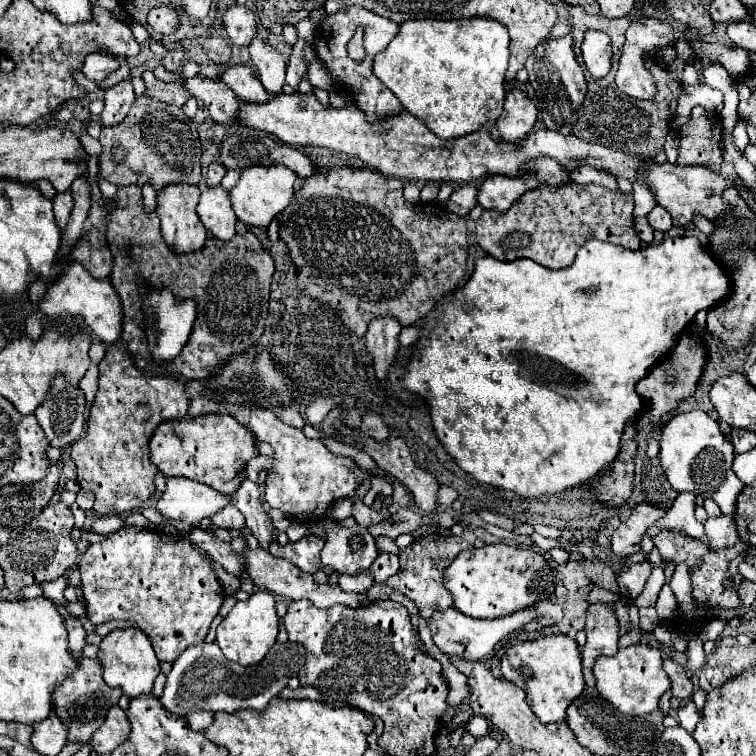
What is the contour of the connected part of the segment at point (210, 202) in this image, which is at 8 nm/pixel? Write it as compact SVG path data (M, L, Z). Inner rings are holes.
M223 186L201 190L201 198L197 204L197 214L203 226L219 240L231 240L235 234L235 212L229 202L227 190Z

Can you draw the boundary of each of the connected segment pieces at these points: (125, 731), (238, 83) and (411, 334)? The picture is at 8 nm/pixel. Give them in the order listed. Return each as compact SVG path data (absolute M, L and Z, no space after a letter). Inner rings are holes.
M113 706L99 730L91 736L89 744L99 754L111 754L117 746L121 746L131 734L131 722L127 722L125 710Z
M247 64L239 66L229 66L221 74L221 82L225 82L243 102L255 102L255 104L265 104L271 100L263 84L259 82L255 70Z
M407 326L407 328L403 328L401 330L401 346L411 346L411 344L415 344L419 338L421 338L421 332L423 332L423 328L421 326Z

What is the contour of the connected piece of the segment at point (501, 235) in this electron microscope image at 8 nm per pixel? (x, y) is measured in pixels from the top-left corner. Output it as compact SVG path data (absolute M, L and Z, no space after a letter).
M563 184L563 186L539 186L527 190L507 212L485 210L477 222L477 242L479 246L497 260L519 260L529 258L545 268L565 268L575 260L577 250L587 240L603 240L619 244L629 250L639 250L641 240L633 228L633 196L625 192L611 192L597 184Z

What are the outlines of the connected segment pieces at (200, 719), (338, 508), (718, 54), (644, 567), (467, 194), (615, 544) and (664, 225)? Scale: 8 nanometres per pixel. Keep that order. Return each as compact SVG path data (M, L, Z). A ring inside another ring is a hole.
M189 712L187 714L189 726L193 726L193 730L205 730L207 726L211 726L211 720L215 720L213 712Z
M337 500L337 502L330 505L327 515L334 520L343 520L343 518L349 518L353 514L351 510L353 510L353 502L351 500Z
M697 40L690 42L697 57L715 58L729 70L733 78L741 76L749 68L749 52L743 48L727 48L719 43L703 43Z
M639 562L639 564L631 564L627 570L623 570L617 578L619 582L619 590L623 596L629 598L637 598L643 592L643 586L647 582L647 578L651 576L651 562Z
M459 186L459 188L455 188L455 192L451 194L451 198L447 200L445 206L453 214L467 216L477 206L475 196L477 196L477 188L475 186Z
M639 504L633 514L613 532L611 536L611 550L613 554L627 558L635 552L639 552L641 536L647 532L647 528L665 514L661 508L653 508L649 504Z
M655 206L649 214L647 214L647 220L649 224L655 228L655 230L661 230L661 232L667 232L673 228L673 222L671 222L671 216L667 210L663 210L661 206Z

